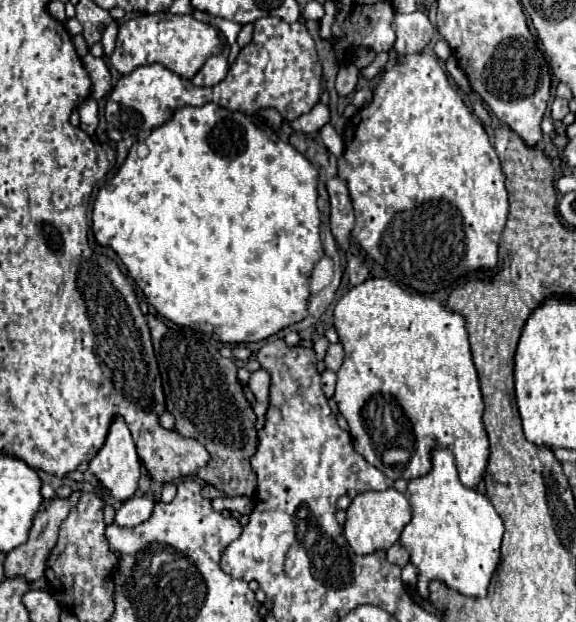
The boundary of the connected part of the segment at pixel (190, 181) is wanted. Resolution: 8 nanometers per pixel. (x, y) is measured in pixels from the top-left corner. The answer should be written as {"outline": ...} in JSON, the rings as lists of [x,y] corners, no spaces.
{"outline":[[[206,103],[202,107],[180,107],[180,111],[174,111],[174,115],[164,125],[156,127],[144,143],[148,145],[150,153],[144,159],[140,159],[136,155],[136,145],[132,145],[124,165],[98,191],[94,211],[92,211],[92,233],[100,245],[110,247],[120,257],[130,277],[146,295],[148,303],[154,309],[158,309],[162,317],[170,319],[176,325],[182,325],[182,327],[204,325],[204,323],[212,325],[214,333],[218,333],[218,339],[230,345],[262,341],[278,333],[280,329],[302,321],[308,315],[306,311],[308,277],[314,265],[324,255],[322,243],[320,243],[320,213],[316,207],[318,171],[312,167],[312,163],[302,153],[298,153],[292,145],[284,143],[264,121],[260,121],[260,129],[258,129],[252,117],[244,113],[230,113],[218,107],[216,103]]]}

